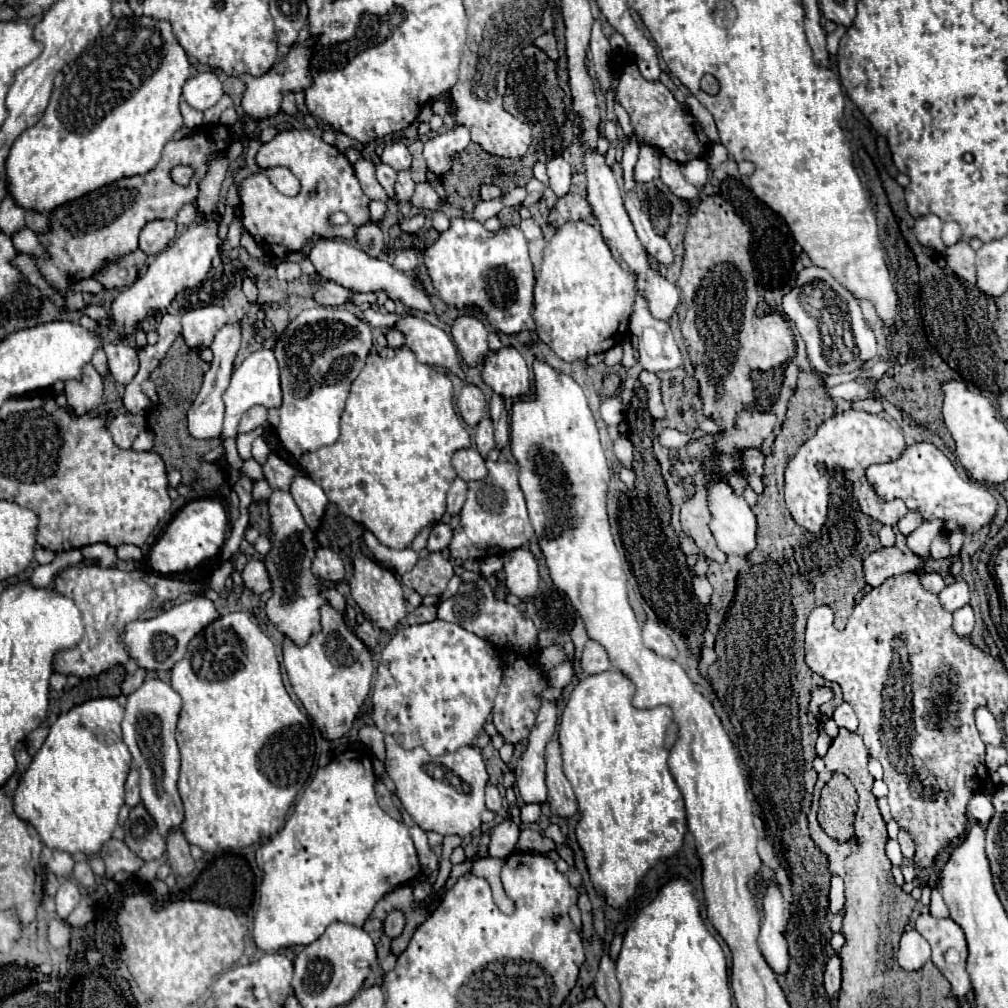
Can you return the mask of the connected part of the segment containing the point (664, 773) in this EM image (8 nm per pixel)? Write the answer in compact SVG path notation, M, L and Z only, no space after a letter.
M608 669L598 675L584 677L572 691L570 701L560 719L560 747L564 759L564 775L572 783L580 821L576 825L576 841L582 849L590 881L596 891L606 895L606 903L614 909L628 905L644 875L662 859L680 853L686 835L686 813L682 795L668 769L670 751L664 745L666 729L672 723L670 707L636 709L632 707L634 683L620 671Z

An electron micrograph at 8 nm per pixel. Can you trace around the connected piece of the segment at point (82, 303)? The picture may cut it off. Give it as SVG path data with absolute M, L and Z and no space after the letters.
M68 293L64 311L82 311L86 305L90 305L92 295L90 293Z

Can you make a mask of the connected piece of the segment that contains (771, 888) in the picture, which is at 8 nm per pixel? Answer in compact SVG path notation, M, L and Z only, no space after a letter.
M768 883L764 893L764 921L758 937L758 947L774 973L784 975L790 967L790 955L786 947L786 905L776 885Z

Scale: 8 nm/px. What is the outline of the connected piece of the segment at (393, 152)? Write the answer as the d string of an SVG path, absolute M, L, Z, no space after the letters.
M394 143L394 145L386 147L380 159L382 159L382 163L390 165L398 173L408 171L412 167L412 155L410 155L410 151L406 149L404 143Z

